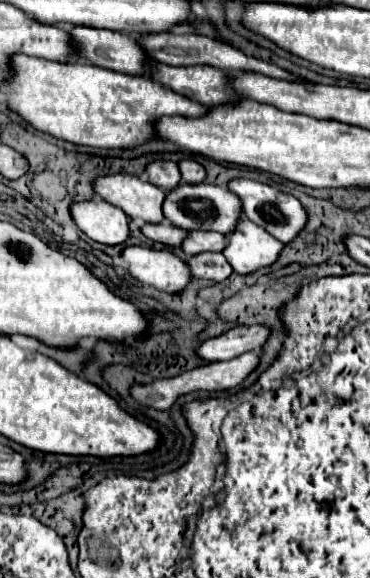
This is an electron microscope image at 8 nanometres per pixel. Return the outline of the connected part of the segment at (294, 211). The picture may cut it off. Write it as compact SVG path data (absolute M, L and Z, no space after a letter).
M233 178L227 182L227 188L239 196L239 200L243 202L243 214L253 220L255 224L263 226L273 238L279 238L283 244L285 242L291 242L305 226L307 222L307 214L301 206L301 202L291 196L291 194L285 194L281 190L275 190L271 188L269 184L263 184L263 182L257 182L257 180L249 180L249 178Z

